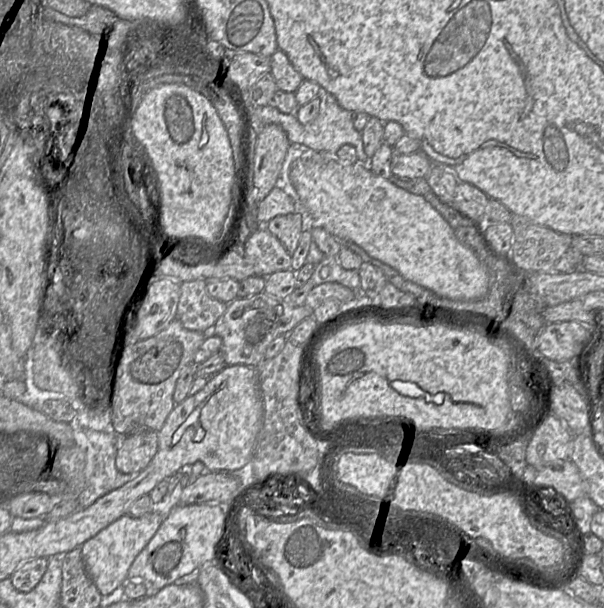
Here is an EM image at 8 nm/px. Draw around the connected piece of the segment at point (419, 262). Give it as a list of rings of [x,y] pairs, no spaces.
[[[312,149],[308,150],[292,163],[289,177],[292,188],[299,198],[302,209],[305,212],[306,218],[309,222],[312,222],[315,226],[324,228],[335,238],[340,240],[342,244],[343,242],[352,242],[357,244],[363,248],[369,256],[391,266],[406,279],[426,287],[434,291],[436,294],[446,298],[457,300],[476,300],[483,299],[489,292],[489,273],[485,265],[480,261],[472,249],[459,242],[455,236],[454,229],[441,216],[441,214],[425,200],[424,196],[415,195],[397,187],[389,179],[384,179],[374,174],[367,164],[360,161],[357,161],[356,163],[344,163],[337,158],[336,154],[317,152]]]

